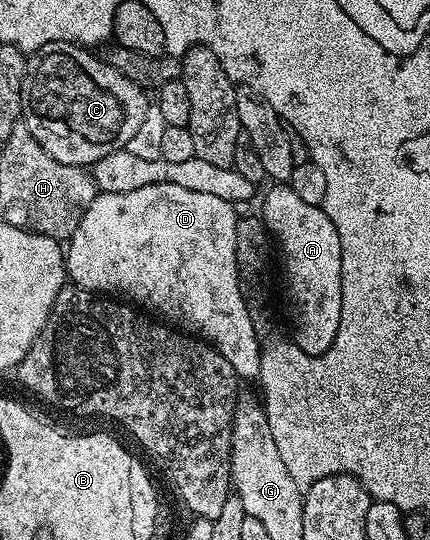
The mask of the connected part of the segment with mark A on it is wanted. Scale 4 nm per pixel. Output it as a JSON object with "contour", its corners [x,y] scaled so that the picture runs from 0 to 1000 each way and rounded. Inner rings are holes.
{"contour":[[[633,343],[614,361],[614,415],[633,437],[647,472],[660,478],[670,539],[688,567],[684,633],[716,657],[767,646],[795,587],[795,454],[781,409],[753,391],[702,372],[674,343]]]}

